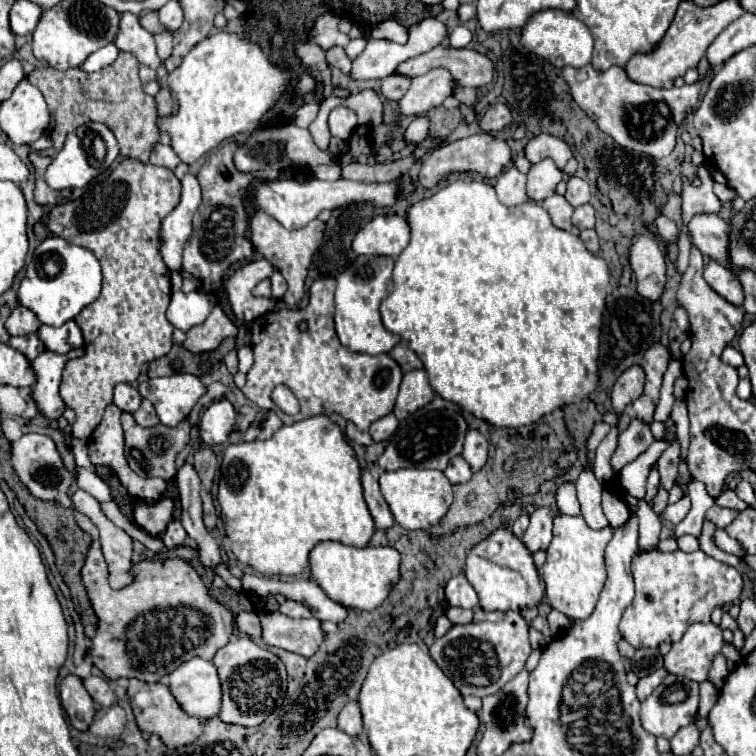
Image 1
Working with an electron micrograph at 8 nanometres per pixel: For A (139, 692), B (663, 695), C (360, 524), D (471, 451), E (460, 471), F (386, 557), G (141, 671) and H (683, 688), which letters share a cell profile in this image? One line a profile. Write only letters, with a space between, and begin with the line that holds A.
A
B H
C
D
E
F
G

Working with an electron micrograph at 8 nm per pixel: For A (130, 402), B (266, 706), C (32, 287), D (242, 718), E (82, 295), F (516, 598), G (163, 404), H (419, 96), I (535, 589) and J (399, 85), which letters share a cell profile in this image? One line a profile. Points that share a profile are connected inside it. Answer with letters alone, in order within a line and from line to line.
A
B D
C E
F I
G
H
J

